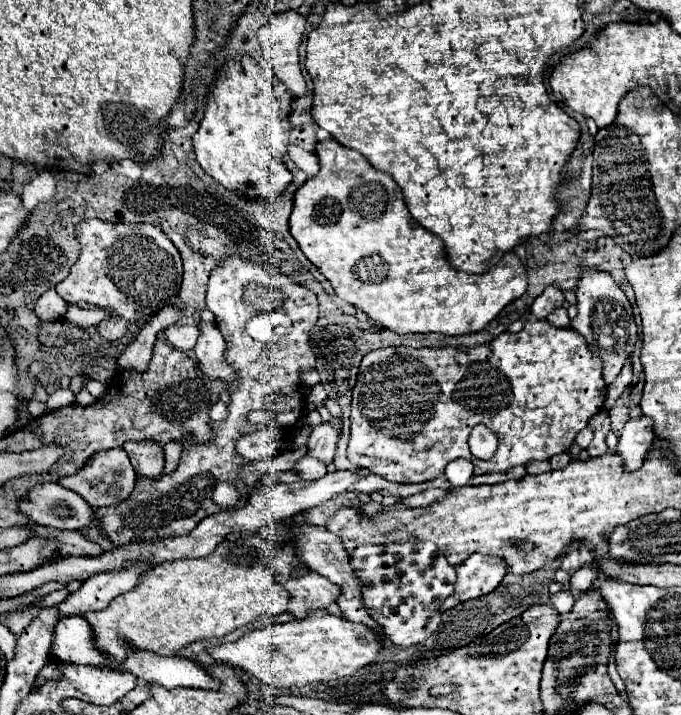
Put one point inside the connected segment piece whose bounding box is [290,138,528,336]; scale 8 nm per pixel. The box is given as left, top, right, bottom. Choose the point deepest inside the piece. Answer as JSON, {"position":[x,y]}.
{"position":[350,221]}

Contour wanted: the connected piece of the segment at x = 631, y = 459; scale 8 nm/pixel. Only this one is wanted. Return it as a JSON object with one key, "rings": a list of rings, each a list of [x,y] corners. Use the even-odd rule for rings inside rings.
{"rings":[[[646,416],[628,420],[622,434],[620,434],[620,442],[616,452],[622,456],[624,460],[624,468],[628,472],[638,470],[644,462],[646,452],[652,448],[654,444],[654,430],[652,430],[652,420]]]}

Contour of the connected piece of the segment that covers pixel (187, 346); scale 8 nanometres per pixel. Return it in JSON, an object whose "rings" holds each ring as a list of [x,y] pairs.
{"rings":[[[170,326],[164,332],[166,332],[166,340],[182,352],[192,350],[194,342],[198,340],[198,326]]]}

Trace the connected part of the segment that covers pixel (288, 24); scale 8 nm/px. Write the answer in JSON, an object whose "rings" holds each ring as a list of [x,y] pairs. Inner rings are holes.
{"rings":[[[294,10],[290,12],[284,12],[284,14],[278,14],[276,18],[272,18],[268,24],[264,24],[260,30],[258,30],[258,42],[262,46],[262,54],[264,54],[264,60],[268,62],[268,66],[274,70],[274,74],[278,76],[278,80],[292,92],[294,98],[300,98],[300,96],[306,96],[306,82],[304,82],[304,76],[300,72],[300,56],[298,56],[298,48],[300,48],[300,42],[302,42],[302,34],[304,34],[304,24],[306,24],[306,18]]]}

